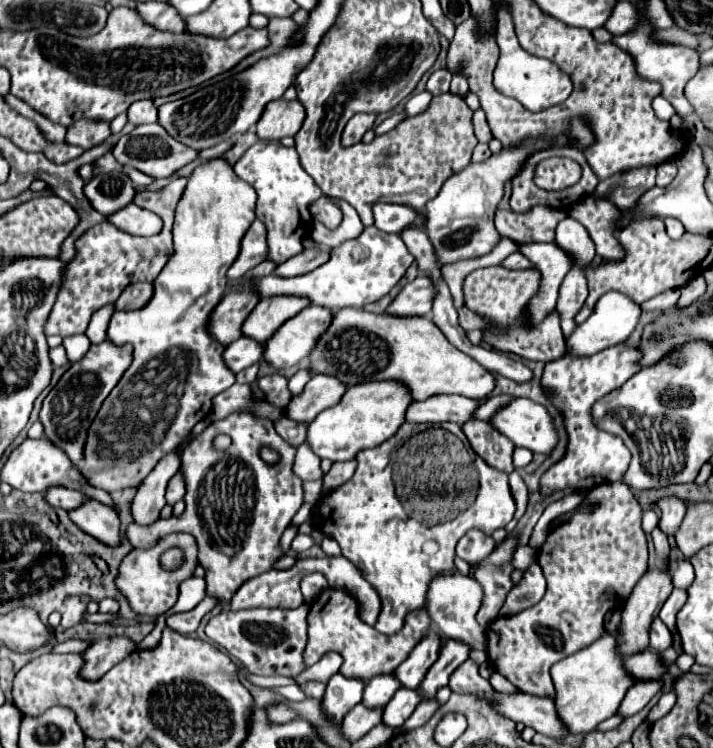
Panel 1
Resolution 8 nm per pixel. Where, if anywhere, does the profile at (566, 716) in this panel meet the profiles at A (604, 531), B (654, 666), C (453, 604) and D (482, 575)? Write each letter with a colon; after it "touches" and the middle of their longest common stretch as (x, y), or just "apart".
A: touches (566, 657)
B: touches (626, 671)
C: apart
D: apart

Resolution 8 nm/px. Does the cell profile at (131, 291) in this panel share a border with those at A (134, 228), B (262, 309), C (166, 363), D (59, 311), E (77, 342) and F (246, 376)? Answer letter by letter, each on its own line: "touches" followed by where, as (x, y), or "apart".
A: apart
B: apart
C: touches (143, 306)
D: touches (129, 284)
E: apart
F: apart

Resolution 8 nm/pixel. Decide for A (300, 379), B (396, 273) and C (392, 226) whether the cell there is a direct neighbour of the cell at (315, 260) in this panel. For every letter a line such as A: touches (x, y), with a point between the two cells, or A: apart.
A: apart
B: touches (304, 273)
C: apart

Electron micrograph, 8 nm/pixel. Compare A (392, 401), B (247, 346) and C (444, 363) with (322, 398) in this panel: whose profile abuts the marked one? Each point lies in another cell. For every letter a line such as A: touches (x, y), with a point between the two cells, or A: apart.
A: touches (328, 407)
B: apart
C: touches (331, 376)

